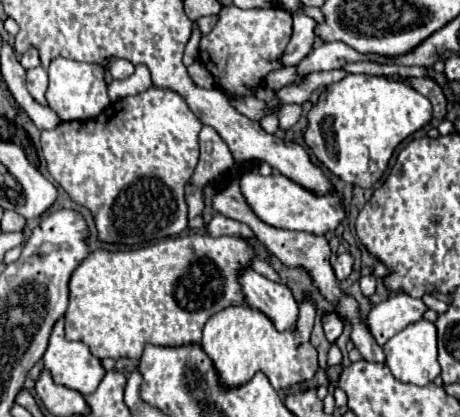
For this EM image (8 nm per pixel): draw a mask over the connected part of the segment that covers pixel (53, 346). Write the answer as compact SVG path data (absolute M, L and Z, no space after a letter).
M64 318L56 322L42 360L56 384L72 388L82 396L92 394L106 372L84 342L64 338Z

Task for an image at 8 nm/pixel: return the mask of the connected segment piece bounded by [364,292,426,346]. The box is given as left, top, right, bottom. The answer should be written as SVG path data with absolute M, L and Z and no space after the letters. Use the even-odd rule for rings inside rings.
M398 292L388 300L382 300L380 304L372 306L368 316L364 318L364 324L368 326L374 340L382 346L388 338L392 338L408 324L422 320L424 312L426 306L420 298L412 298L406 292Z

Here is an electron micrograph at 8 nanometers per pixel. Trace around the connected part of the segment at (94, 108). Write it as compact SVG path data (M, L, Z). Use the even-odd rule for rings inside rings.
M54 58L48 66L50 84L46 90L46 100L50 102L52 110L62 120L86 120L96 118L102 110L110 106L110 98L106 94L106 80L104 80L104 66L102 64L80 64L68 58Z

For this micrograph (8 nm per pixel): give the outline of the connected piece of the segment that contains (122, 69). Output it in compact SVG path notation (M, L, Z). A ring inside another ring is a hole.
M110 58L108 70L110 70L114 80L122 80L134 73L135 65L128 60L122 60L122 58Z

